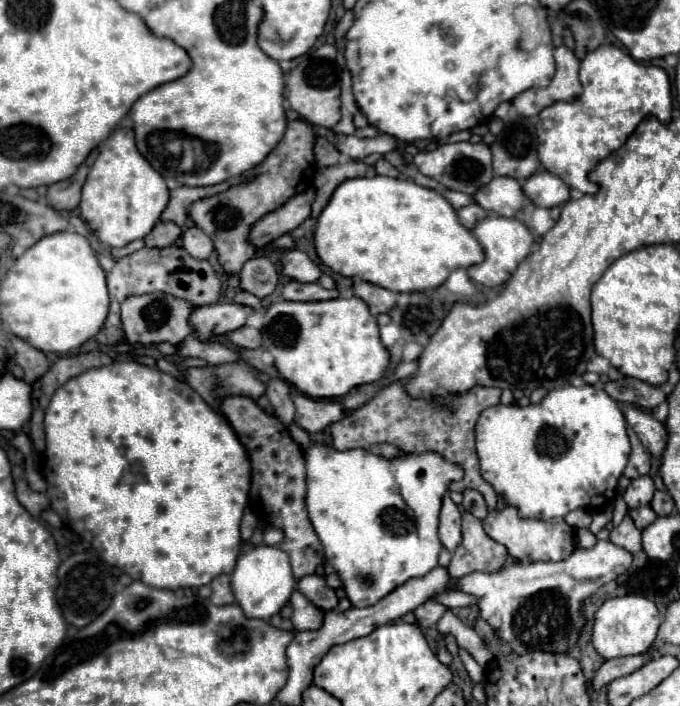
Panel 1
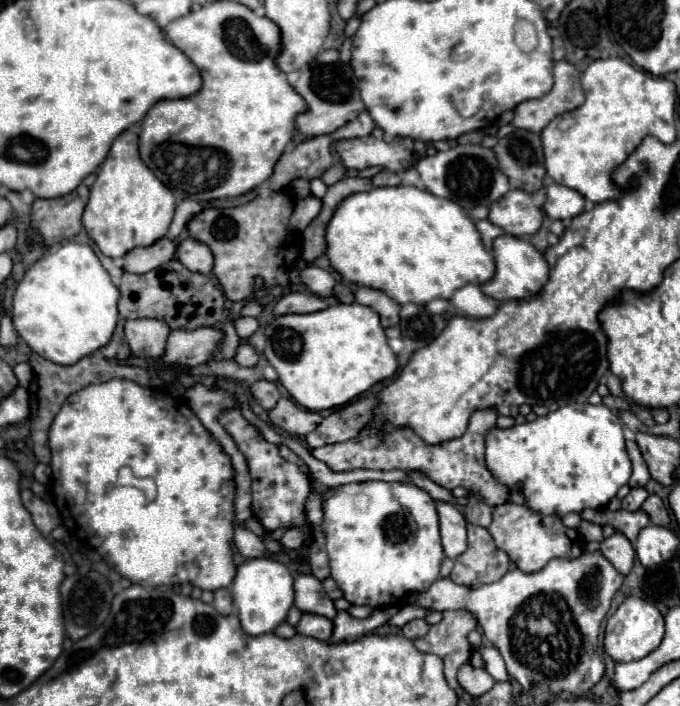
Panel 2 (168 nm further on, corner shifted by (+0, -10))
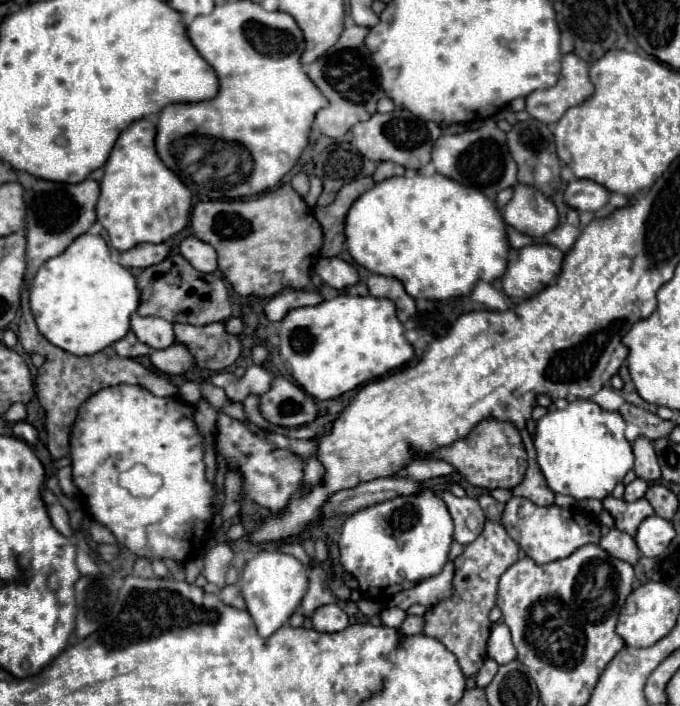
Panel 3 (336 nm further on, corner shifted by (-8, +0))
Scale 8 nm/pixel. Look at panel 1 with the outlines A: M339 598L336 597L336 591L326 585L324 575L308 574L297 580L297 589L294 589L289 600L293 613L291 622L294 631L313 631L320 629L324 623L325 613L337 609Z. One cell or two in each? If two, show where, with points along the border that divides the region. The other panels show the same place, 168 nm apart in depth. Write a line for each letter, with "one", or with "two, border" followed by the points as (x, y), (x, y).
A: two, border (296, 589), (311, 601), (325, 612)

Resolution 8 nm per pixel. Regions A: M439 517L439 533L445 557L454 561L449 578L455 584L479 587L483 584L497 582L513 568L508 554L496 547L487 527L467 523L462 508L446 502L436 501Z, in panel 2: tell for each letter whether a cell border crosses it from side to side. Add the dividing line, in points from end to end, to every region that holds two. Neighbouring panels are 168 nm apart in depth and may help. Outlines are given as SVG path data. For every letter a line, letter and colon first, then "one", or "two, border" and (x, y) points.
A: two, border (467, 523), (466, 549), (454, 561)

